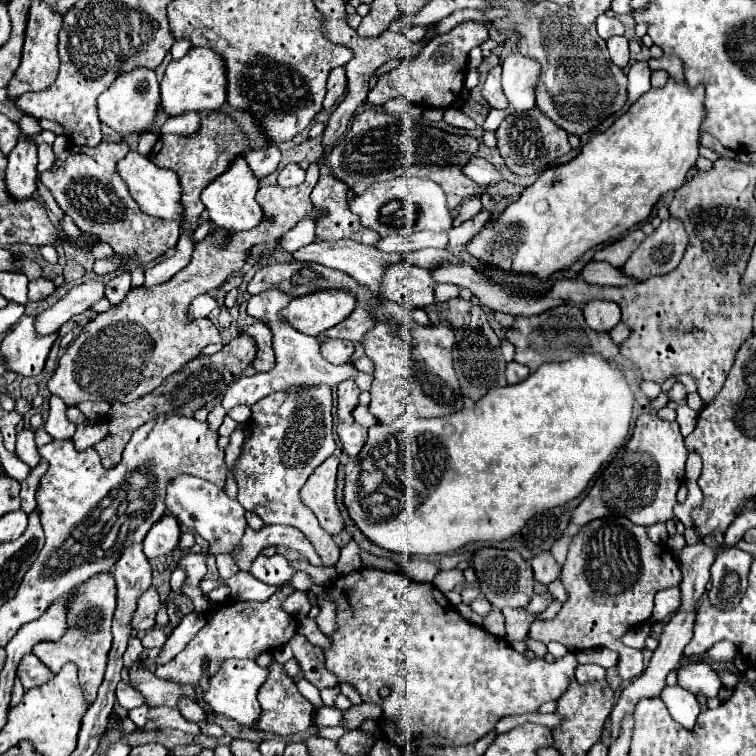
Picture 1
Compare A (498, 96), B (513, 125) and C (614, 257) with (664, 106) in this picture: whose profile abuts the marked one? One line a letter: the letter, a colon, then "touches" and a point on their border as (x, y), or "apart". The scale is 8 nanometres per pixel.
A: apart
B: touches (544, 169)
C: touches (622, 235)

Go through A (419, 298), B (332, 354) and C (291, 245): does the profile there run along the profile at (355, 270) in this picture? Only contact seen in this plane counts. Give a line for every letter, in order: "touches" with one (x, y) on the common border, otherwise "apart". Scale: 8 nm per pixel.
A: touches (385, 269)
B: apart
C: touches (303, 246)

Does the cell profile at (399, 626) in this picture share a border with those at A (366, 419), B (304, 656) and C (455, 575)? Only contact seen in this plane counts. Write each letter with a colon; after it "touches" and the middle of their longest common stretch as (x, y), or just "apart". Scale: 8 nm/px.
A: apart
B: touches (326, 668)
C: touches (438, 588)

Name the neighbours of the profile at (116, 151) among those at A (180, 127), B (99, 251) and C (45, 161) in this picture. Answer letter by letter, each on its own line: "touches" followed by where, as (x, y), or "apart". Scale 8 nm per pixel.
A: apart
B: touches (108, 244)
C: touches (50, 167)

